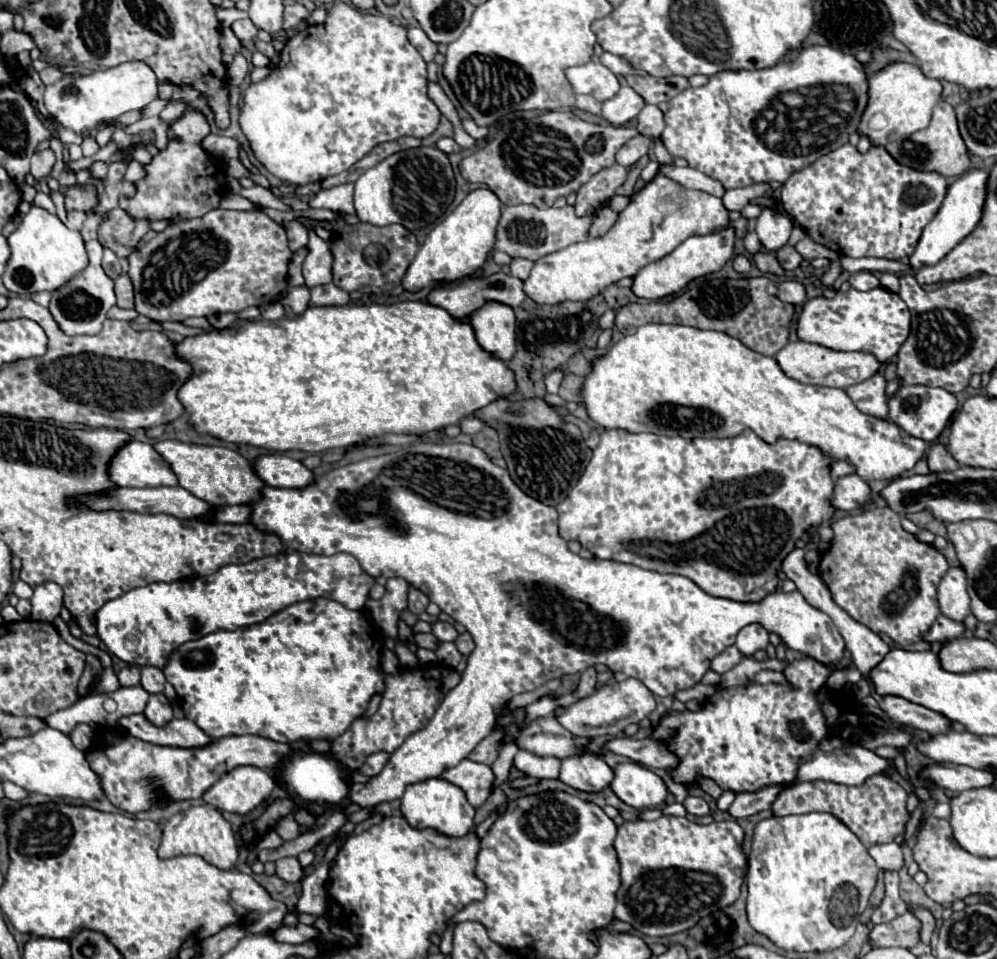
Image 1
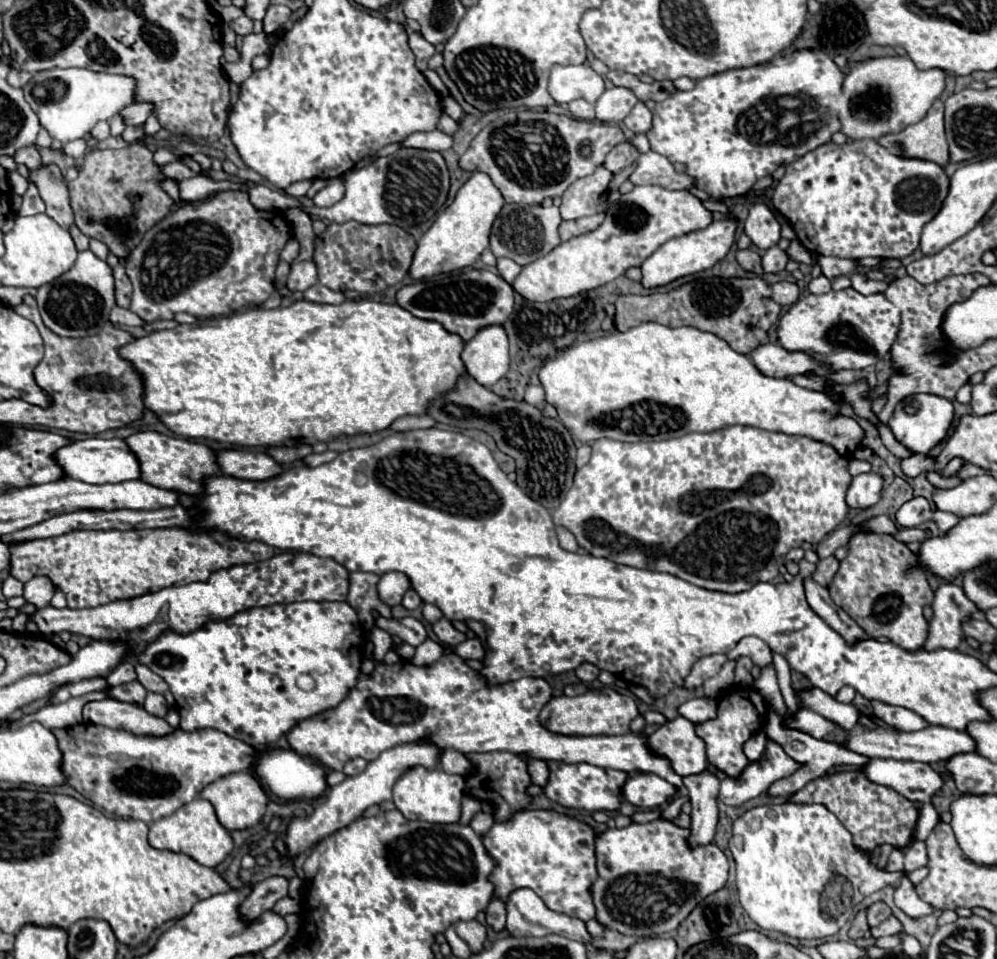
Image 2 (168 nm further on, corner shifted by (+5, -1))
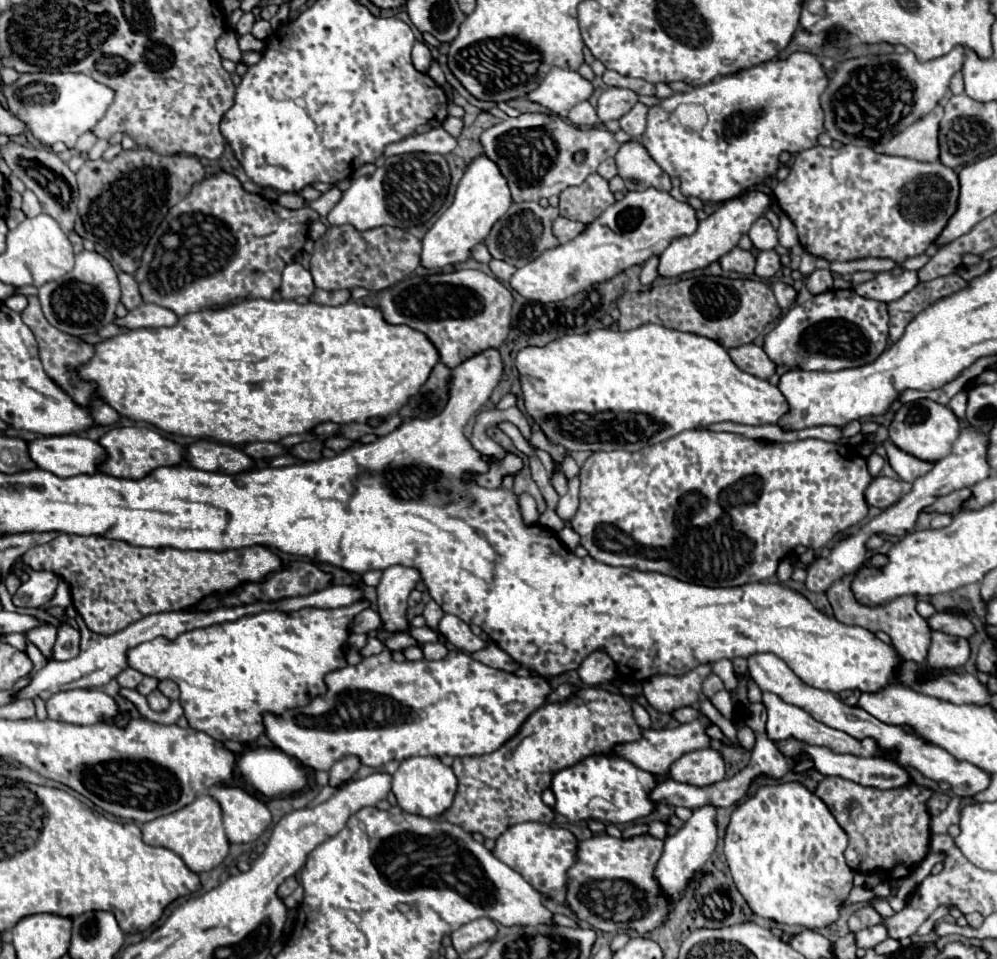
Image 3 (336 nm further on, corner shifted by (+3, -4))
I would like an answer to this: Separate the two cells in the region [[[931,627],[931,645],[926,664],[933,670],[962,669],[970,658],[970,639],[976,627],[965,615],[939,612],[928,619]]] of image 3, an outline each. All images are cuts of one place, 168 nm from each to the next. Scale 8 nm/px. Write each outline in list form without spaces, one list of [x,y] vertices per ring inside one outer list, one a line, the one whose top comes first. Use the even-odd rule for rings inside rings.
[[[937,611],[928,619],[928,626],[931,627],[931,631],[940,631],[968,640],[977,633],[973,623],[965,615],[958,615],[958,613]]]
[[[932,631],[926,664],[933,670],[962,669],[970,658],[969,643],[970,641],[966,638]]]

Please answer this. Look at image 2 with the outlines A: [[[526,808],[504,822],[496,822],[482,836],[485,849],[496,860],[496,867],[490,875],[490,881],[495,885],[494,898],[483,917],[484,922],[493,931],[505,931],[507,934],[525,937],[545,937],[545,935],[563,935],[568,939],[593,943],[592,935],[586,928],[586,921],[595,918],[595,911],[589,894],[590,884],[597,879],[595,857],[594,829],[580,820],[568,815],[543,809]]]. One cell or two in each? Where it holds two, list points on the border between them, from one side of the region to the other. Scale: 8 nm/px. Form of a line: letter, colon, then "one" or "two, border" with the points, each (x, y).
A: two, border (584, 922), (553, 910), (530, 888), (521, 886), (504, 899), (505, 930)

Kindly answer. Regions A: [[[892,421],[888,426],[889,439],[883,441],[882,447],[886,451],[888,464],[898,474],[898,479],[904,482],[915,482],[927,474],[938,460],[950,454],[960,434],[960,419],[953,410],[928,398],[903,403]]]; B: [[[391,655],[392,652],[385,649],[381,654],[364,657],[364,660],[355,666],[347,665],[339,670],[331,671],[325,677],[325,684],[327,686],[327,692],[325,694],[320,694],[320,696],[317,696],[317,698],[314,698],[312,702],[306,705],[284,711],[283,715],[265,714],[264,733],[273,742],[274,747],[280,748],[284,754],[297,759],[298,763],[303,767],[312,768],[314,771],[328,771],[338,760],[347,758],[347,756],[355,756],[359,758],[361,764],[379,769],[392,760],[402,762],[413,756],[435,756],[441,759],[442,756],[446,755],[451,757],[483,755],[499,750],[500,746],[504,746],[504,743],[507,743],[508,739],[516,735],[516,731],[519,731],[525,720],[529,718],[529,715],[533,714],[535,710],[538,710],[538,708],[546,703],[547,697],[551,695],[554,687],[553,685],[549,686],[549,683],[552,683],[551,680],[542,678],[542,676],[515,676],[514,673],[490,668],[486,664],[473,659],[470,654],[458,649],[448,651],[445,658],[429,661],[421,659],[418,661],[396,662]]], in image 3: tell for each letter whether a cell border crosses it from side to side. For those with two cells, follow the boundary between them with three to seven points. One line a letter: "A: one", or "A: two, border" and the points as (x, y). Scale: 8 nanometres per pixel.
A: two, border (889, 438), (904, 451), (934, 463)
B: one

